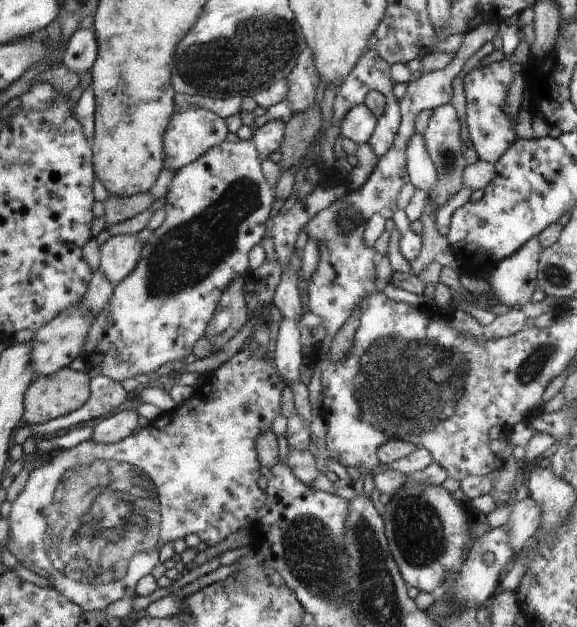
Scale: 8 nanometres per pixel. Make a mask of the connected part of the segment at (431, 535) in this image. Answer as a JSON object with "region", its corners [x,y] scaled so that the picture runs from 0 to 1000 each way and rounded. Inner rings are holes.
{"region":[[[730,751],[702,756],[702,772],[678,788],[662,826],[674,884],[698,927],[705,935],[747,946],[775,919],[801,911],[821,864],[806,829],[809,817],[766,774],[737,772],[733,759]]]}

